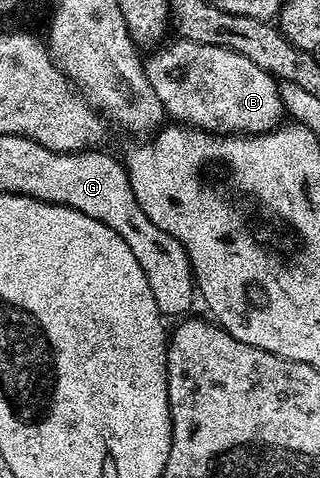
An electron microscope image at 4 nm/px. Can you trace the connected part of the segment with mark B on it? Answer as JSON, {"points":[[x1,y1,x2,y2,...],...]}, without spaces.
{"points":[[181,38,175,41,175,44,163,43,144,60,148,82,152,82,152,90,156,90,156,98,160,98,163,113,171,121,215,134,247,136,272,132,283,123,279,81,260,70,256,62,244,58,244,54,236,54,236,50,194,44]]}

